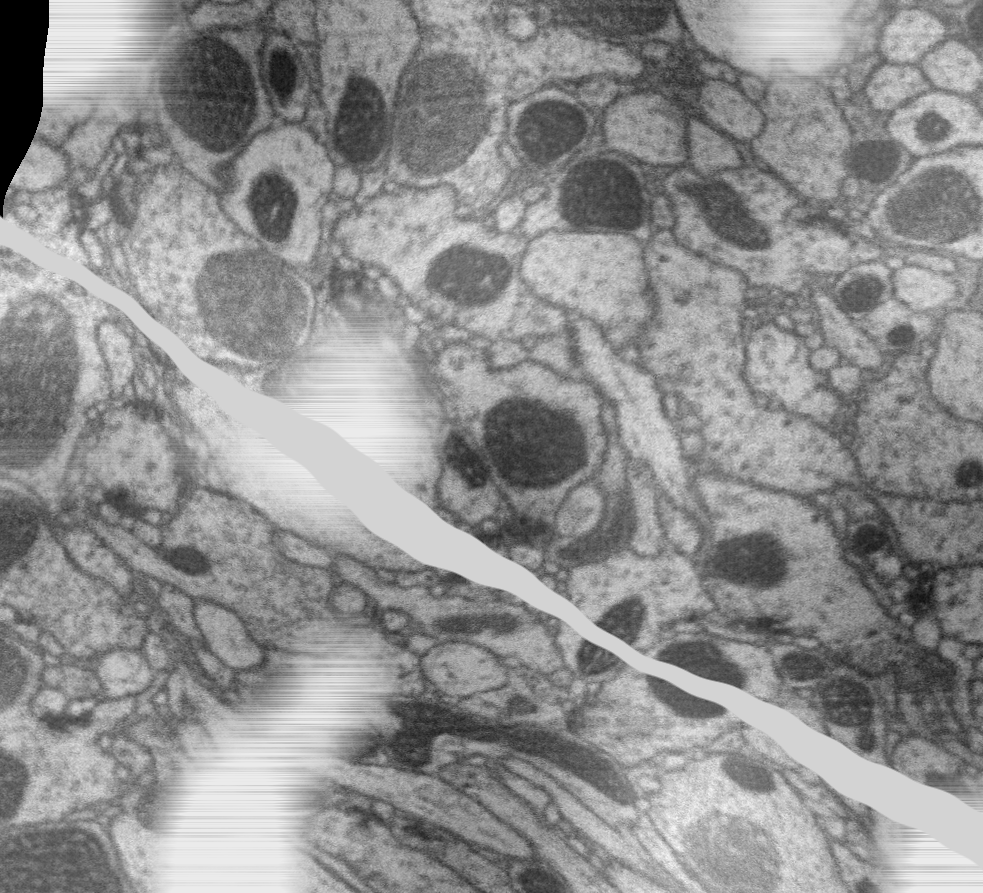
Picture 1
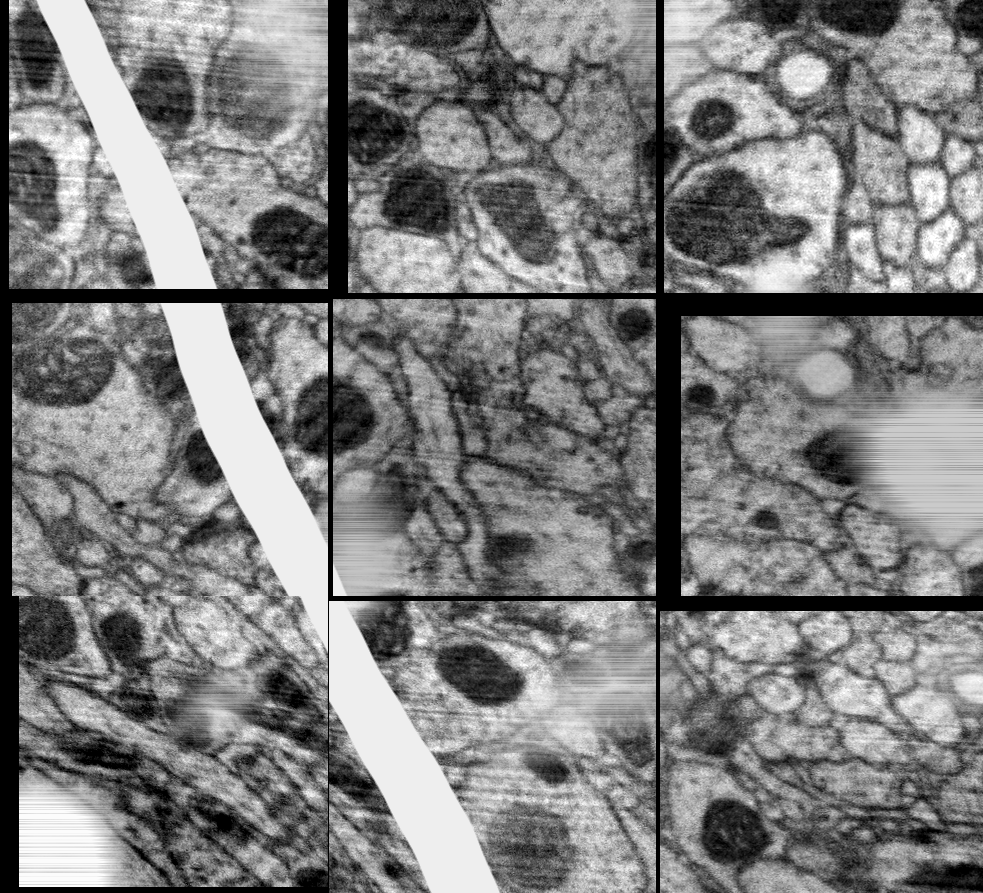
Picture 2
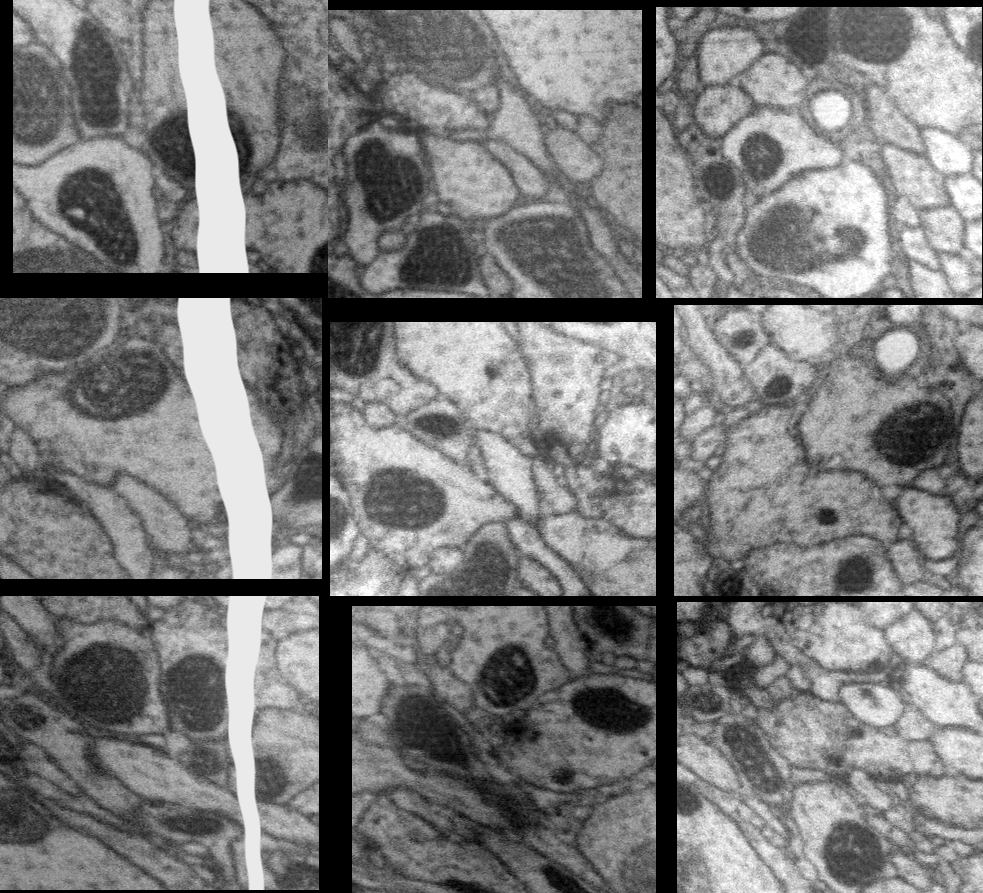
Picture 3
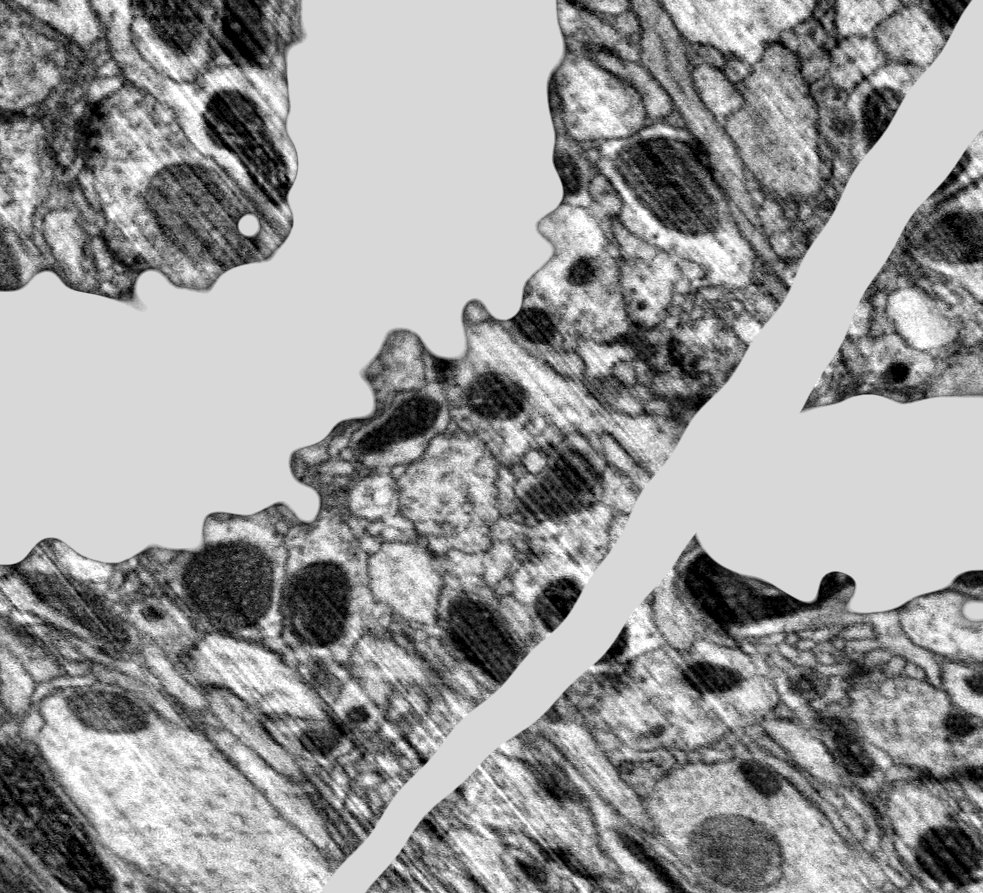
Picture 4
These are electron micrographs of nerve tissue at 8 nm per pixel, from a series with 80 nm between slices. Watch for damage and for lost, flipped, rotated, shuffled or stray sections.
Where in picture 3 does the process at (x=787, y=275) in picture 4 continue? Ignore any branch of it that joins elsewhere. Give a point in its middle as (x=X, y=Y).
(x=741, y=332)

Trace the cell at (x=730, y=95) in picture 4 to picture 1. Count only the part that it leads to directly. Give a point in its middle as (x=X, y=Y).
(x=722, y=102)

